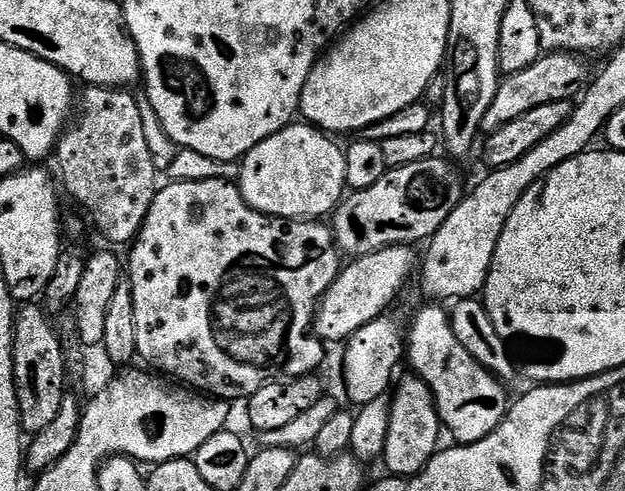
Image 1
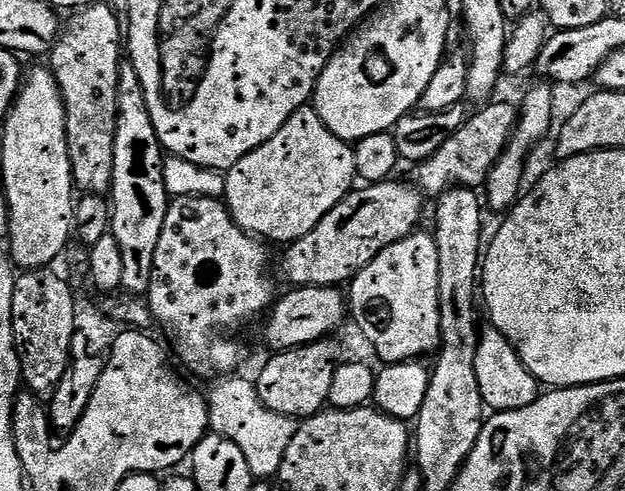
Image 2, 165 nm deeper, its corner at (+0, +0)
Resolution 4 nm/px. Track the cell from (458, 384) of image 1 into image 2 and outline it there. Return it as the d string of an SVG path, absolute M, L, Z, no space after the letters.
M417 230L386 246L350 281L351 319L362 326L385 365L419 361L441 347L438 258L435 235Z

